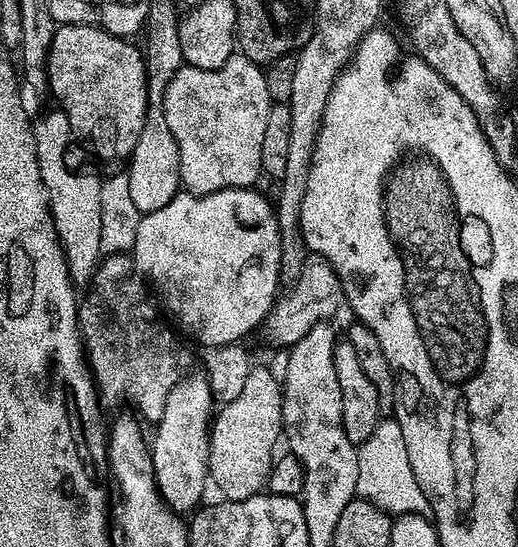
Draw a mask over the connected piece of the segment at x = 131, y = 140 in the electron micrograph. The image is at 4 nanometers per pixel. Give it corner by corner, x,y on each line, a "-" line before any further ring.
61,24
54,32
45,65
49,77
48,93
57,97
56,105
65,113
67,120
71,120
76,141
85,142
86,148
105,162
124,163
128,159
138,143
148,110
149,84
145,76
145,60
142,51
138,47
136,50
129,42
132,41
102,30
100,26

